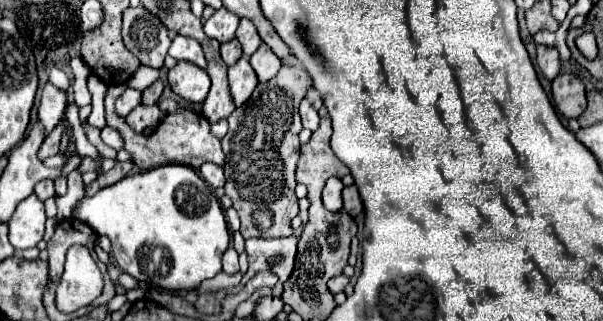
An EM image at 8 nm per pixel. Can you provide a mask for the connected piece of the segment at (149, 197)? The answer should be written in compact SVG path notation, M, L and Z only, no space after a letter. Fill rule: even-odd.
M167 164L125 176L113 186L99 190L95 196L83 196L73 206L73 218L87 222L99 236L107 236L111 240L111 252L123 272L161 290L191 290L203 280L213 278L221 272L221 256L229 246L227 222L219 200L193 168L181 164Z

